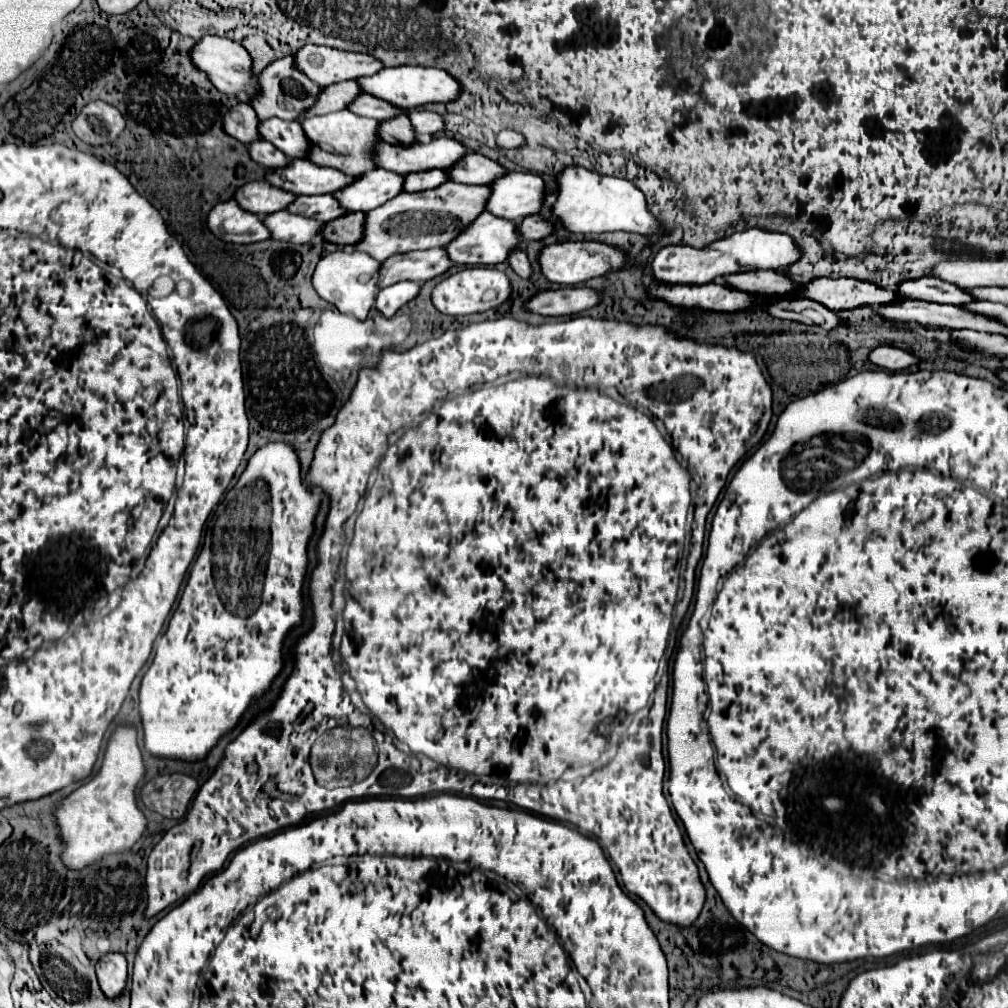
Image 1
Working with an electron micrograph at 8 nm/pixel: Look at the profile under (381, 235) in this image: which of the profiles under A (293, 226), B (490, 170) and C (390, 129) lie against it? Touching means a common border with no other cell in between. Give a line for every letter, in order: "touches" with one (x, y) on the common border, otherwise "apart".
A: apart
B: touches (469, 184)
C: apart

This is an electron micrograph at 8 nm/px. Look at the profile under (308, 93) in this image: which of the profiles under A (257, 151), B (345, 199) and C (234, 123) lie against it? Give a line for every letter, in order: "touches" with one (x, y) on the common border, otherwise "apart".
A: apart
B: apart
C: touches (255, 111)

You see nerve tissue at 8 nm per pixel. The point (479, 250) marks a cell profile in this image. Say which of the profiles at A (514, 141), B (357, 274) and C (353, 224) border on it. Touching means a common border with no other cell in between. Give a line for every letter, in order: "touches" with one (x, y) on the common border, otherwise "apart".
A: apart
B: apart
C: apart

